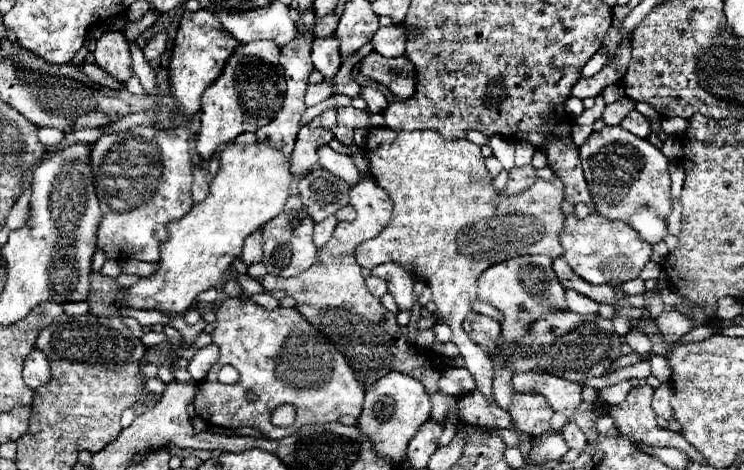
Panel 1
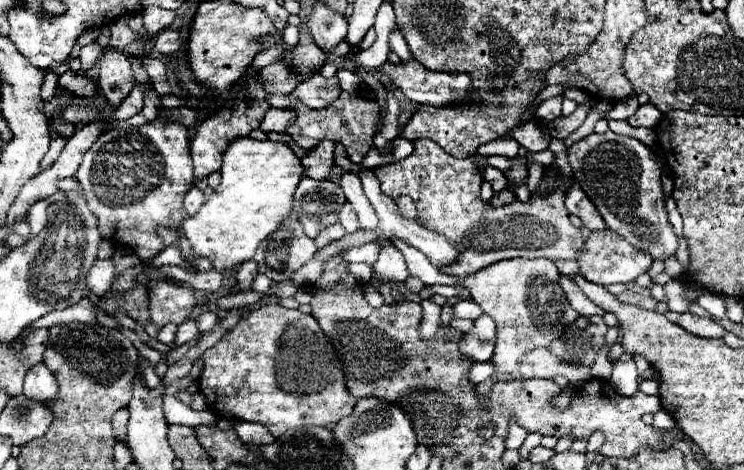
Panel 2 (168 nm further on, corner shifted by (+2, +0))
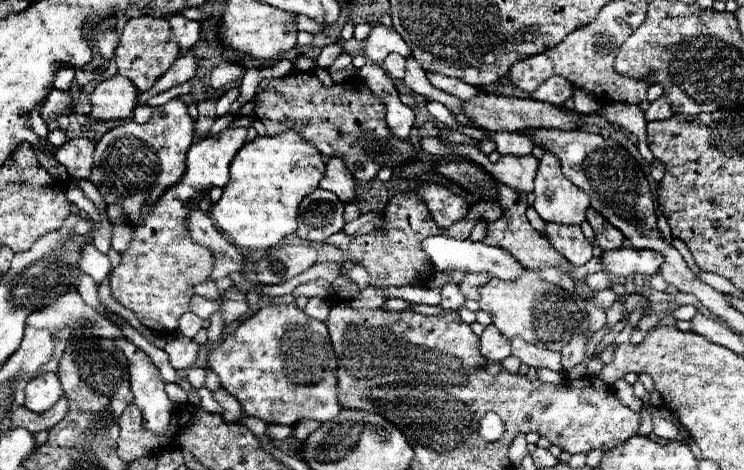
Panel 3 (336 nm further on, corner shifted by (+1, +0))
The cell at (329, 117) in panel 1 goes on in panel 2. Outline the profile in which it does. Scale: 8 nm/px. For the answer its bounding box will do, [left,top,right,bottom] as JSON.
[287,92,379,164]

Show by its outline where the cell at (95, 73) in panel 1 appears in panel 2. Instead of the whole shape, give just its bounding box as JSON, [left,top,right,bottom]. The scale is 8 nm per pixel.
[59,72,99,96]

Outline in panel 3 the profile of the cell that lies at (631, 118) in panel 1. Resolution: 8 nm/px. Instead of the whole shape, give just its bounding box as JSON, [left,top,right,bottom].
[646,96,672,122]

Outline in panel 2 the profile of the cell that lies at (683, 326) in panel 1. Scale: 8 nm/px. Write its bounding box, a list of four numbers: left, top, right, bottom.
[677,312,725,338]

